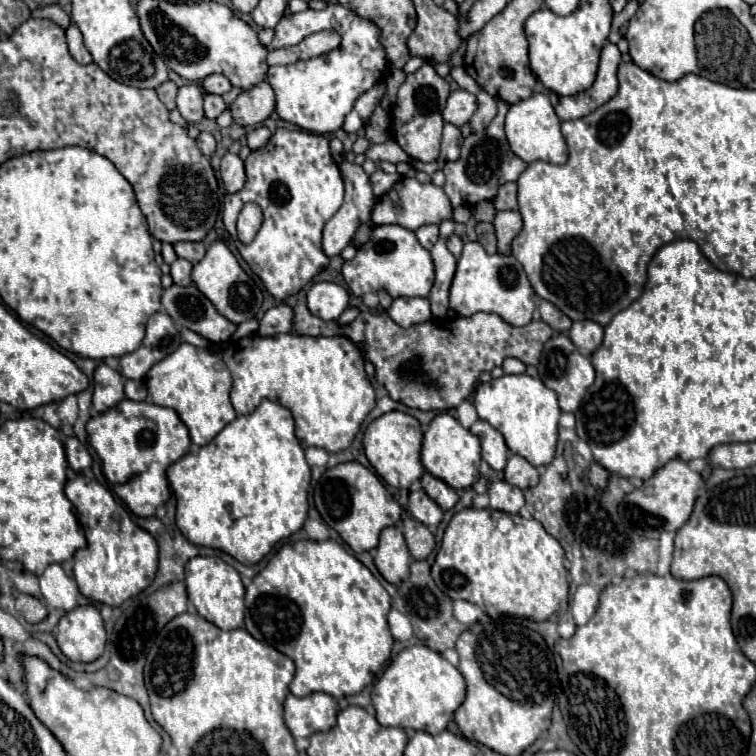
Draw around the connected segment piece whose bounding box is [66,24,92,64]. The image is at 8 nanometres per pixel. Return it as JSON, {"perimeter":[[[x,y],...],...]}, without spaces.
{"perimeter":[[[70,24],[66,28],[66,38],[68,38],[68,50],[72,54],[72,58],[80,64],[90,64],[92,62],[92,54],[88,52],[88,48],[82,42],[82,32],[78,30],[76,24]]]}

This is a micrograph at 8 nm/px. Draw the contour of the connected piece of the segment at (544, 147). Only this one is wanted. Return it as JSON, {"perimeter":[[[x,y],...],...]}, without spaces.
{"perimeter":[[[532,94],[528,100],[516,102],[510,106],[506,114],[506,138],[510,150],[522,158],[524,162],[550,162],[550,164],[564,164],[568,160],[568,146],[560,132],[560,120],[544,94]]]}

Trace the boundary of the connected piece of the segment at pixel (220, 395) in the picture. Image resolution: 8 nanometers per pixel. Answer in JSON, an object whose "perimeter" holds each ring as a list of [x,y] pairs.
{"perimeter":[[[182,342],[172,354],[156,362],[146,374],[146,386],[150,400],[158,406],[168,406],[178,412],[180,420],[186,424],[194,444],[208,444],[228,422],[236,418],[236,410],[230,402],[232,376],[218,352],[208,348],[198,348]]]}

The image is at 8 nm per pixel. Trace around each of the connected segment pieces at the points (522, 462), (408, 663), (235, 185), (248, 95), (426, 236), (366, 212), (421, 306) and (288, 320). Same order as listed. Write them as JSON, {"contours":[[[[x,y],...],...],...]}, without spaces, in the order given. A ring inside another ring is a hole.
{"contours":[[[[512,454],[504,468],[504,480],[516,488],[530,488],[538,482],[538,470],[522,456]]],[[[408,646],[386,666],[384,674],[372,688],[372,704],[376,708],[376,720],[382,726],[414,728],[430,734],[438,734],[450,722],[454,710],[466,696],[464,676],[438,652],[428,646]]],[[[232,152],[224,154],[220,162],[220,174],[228,192],[242,190],[246,176],[244,176],[244,162],[238,158],[238,154],[232,154]]],[[[258,88],[240,92],[238,98],[230,104],[230,112],[236,124],[240,126],[256,126],[266,120],[274,110],[274,90]]],[[[424,224],[424,226],[420,226],[416,230],[416,238],[418,238],[418,242],[426,250],[430,250],[436,244],[436,240],[438,240],[438,226],[436,224]]],[[[344,160],[339,169],[344,181],[344,204],[340,206],[340,210],[326,222],[324,226],[324,232],[322,232],[322,250],[328,258],[340,254],[344,250],[344,246],[348,246],[358,230],[360,224],[368,222],[370,220],[370,214],[372,214],[372,208],[374,208],[374,194],[372,194],[372,188],[370,188],[370,180],[368,180],[368,174],[364,172],[362,166]]],[[[396,298],[388,310],[388,316],[402,328],[410,328],[420,322],[432,320],[428,298]]],[[[280,304],[270,308],[264,318],[260,320],[258,334],[260,336],[274,336],[274,334],[284,334],[292,332],[294,328],[294,310],[288,304]]]]}

